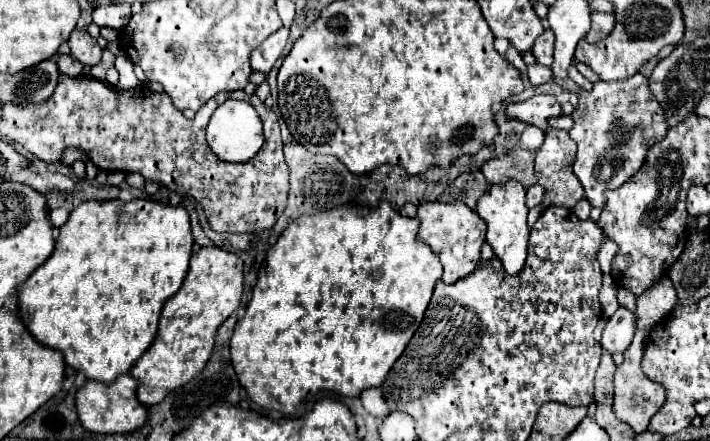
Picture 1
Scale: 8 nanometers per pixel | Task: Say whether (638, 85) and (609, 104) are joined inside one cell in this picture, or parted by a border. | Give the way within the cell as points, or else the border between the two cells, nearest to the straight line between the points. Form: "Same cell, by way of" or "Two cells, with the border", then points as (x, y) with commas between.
Same cell, by way of (619, 85)

